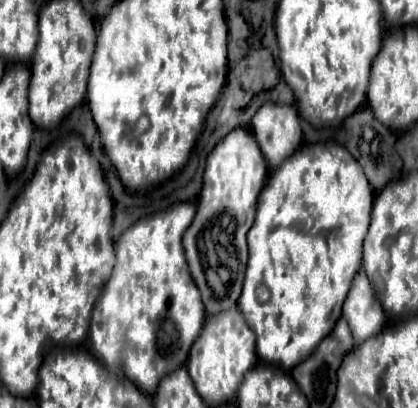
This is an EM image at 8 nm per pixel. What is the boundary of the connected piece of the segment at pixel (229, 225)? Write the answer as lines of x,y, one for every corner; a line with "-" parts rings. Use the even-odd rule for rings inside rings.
232,129
206,157
204,183
198,197
198,211
184,233
184,249
190,273
200,287
206,313
218,313
236,305
242,293
242,273
248,261
246,233
254,223
256,199
266,181
268,167
252,131

